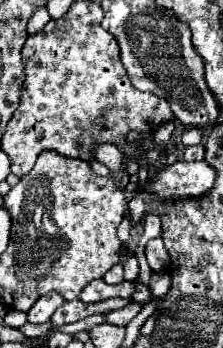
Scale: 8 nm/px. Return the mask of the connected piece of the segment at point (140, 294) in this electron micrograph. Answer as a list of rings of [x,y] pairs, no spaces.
[[[138,279],[135,280],[135,286],[137,286],[137,290],[135,290],[135,294],[131,296],[133,302],[137,302],[137,304],[141,304],[141,306],[145,306],[147,302],[151,302],[151,290],[145,288],[143,284],[139,284]]]

